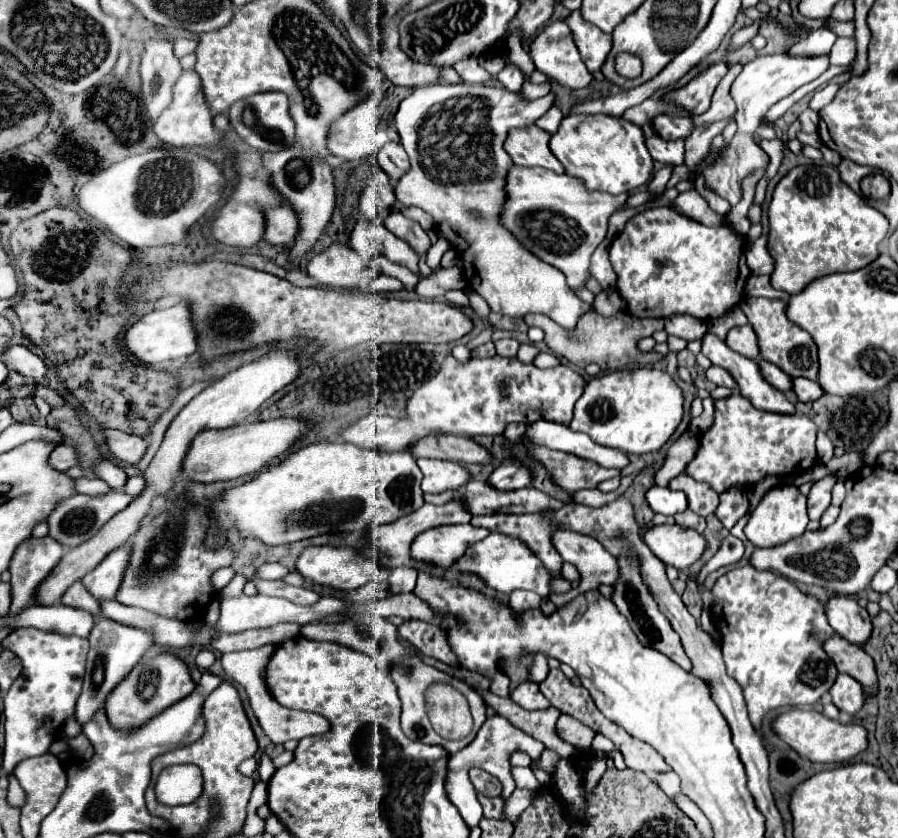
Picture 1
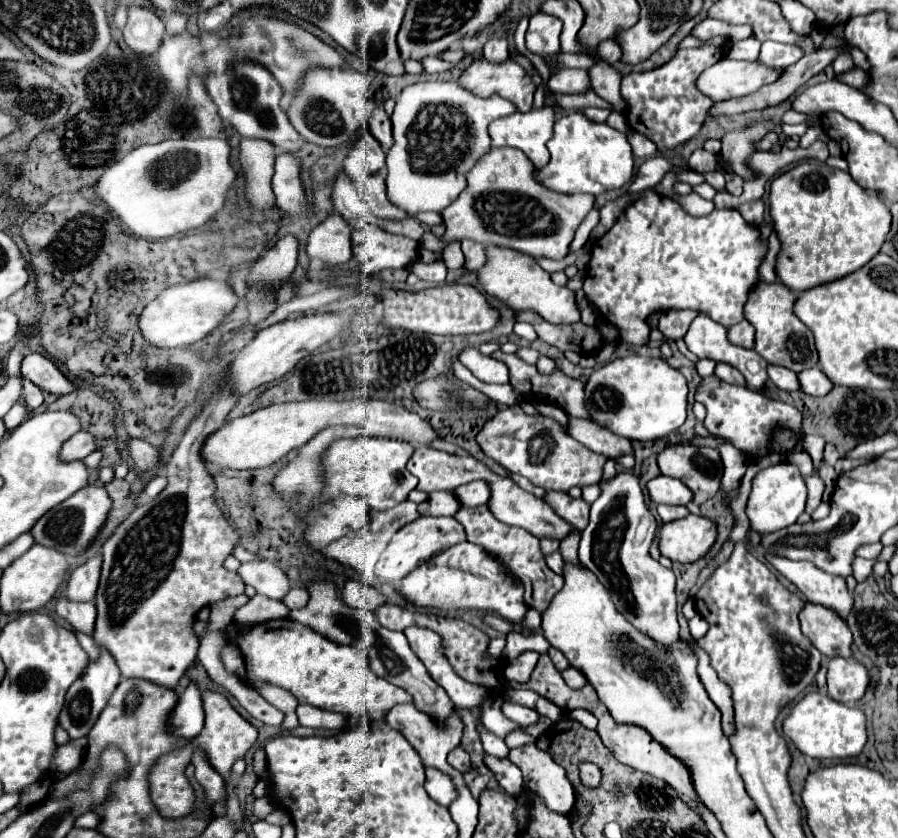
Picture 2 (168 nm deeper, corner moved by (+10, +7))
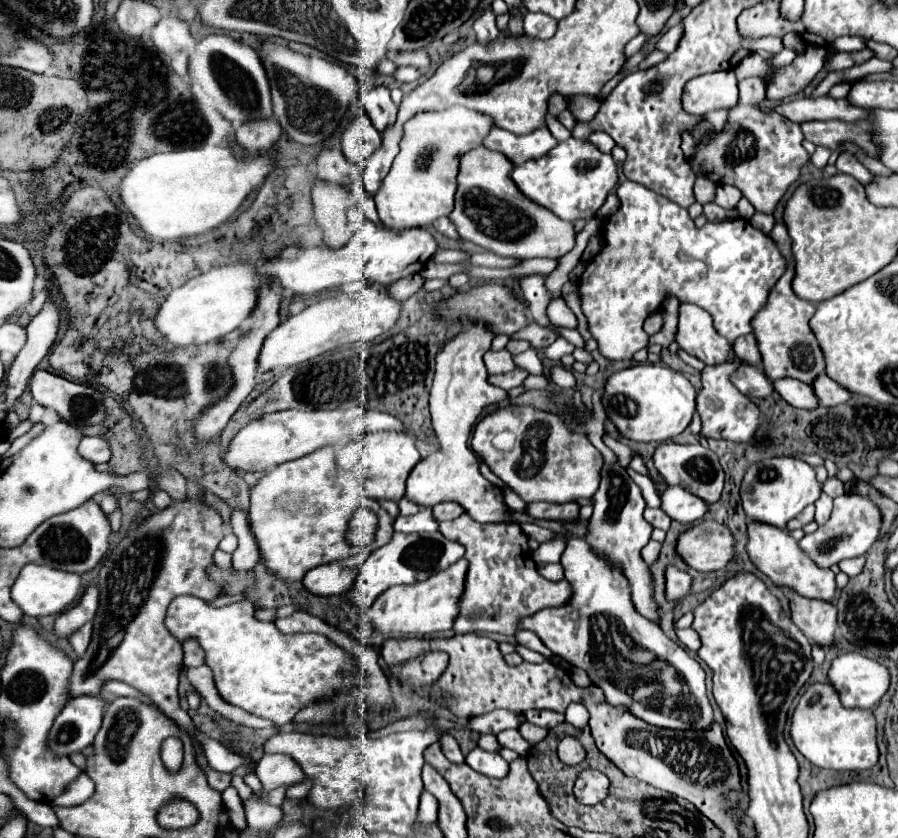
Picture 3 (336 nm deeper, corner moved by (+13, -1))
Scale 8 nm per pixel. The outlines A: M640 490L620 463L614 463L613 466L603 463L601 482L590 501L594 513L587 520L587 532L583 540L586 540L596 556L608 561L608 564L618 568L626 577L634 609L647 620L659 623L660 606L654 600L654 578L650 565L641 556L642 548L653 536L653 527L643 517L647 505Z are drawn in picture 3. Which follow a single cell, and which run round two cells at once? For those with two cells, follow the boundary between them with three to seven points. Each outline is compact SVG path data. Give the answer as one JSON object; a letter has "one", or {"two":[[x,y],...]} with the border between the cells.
{"A":"one"}

